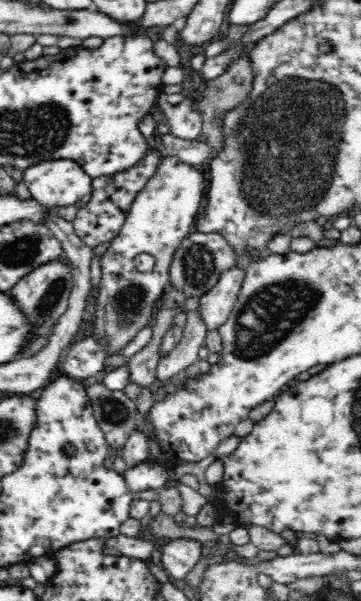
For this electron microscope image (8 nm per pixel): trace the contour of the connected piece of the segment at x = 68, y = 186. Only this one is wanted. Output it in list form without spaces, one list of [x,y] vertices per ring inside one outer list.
[[[55,159],[29,167],[22,183],[43,209],[71,207],[92,191],[92,177],[70,159]]]

